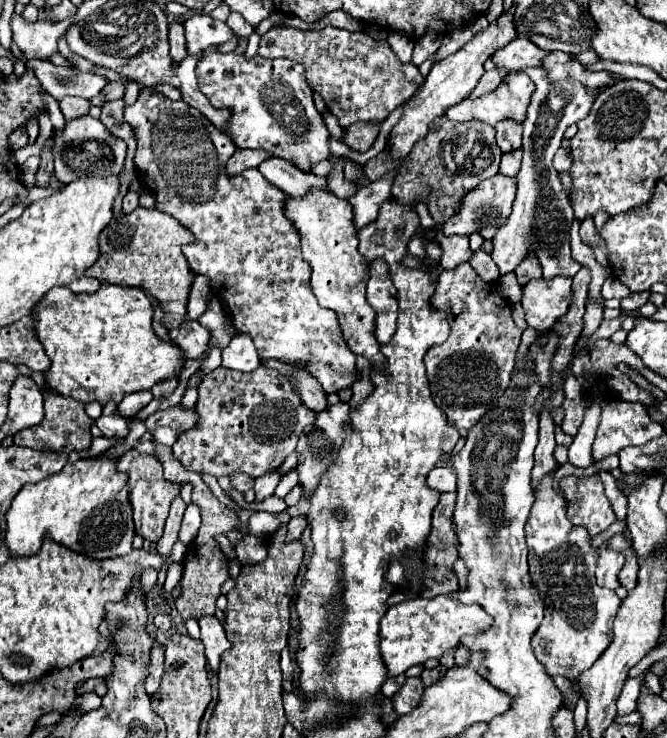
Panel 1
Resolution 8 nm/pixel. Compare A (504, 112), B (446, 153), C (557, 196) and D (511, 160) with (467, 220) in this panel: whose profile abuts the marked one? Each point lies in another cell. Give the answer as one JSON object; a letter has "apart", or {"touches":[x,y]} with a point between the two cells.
{"A":"apart","B":{"touches":[466,194]},"C":{"touches":[509,212]},"D":{"touches":[506,175]}}

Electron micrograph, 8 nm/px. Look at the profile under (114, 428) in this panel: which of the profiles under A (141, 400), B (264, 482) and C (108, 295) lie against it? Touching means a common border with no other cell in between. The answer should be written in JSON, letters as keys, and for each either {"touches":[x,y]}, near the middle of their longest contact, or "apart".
{"A":{"touches":[120,413]},"B":"apart","C":{"touches":[109,402]}}

